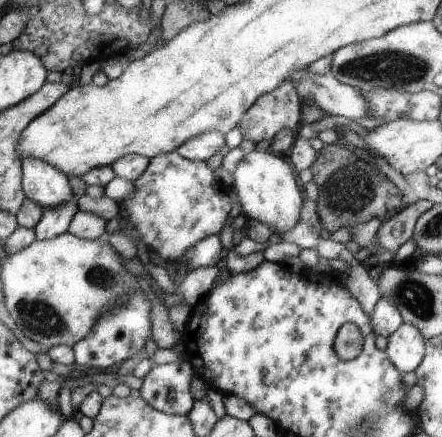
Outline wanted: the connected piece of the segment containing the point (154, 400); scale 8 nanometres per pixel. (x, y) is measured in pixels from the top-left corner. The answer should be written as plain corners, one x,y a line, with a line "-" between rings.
188,358
183,362
169,363
154,366
143,379
140,389
141,395
154,409
167,414
187,416
194,405
195,399
190,392
190,381
195,375
195,370

